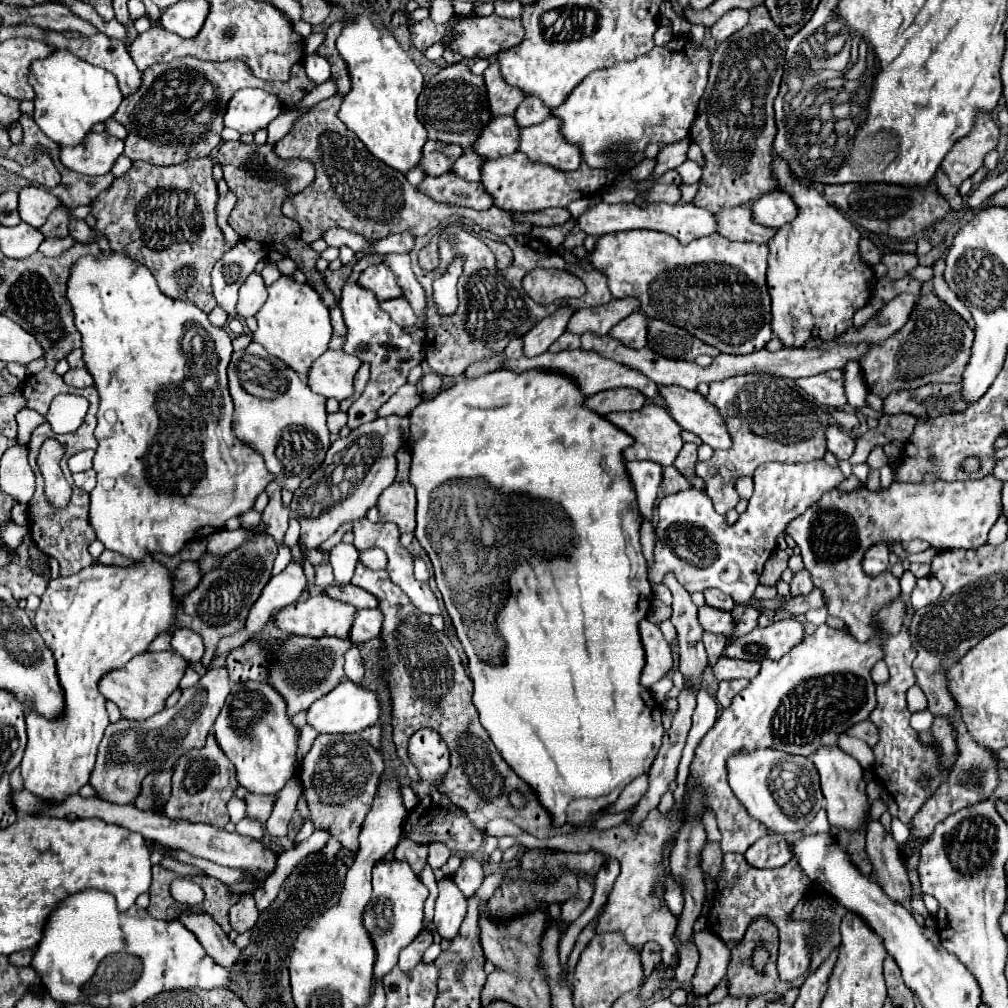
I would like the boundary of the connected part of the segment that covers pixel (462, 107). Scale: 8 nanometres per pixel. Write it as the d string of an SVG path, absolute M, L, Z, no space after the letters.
M466 63L440 69L418 97L418 119L426 127L428 139L456 143L464 149L472 147L472 143L478 141L482 129L492 119L484 75L474 75Z

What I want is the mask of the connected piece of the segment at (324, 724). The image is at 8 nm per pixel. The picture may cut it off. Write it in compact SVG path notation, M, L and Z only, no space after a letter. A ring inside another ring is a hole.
M344 679L332 689L332 693L326 693L318 701L314 701L314 705L308 709L308 725L312 725L318 733L358 733L366 727L372 727L380 719L380 713L382 707L376 691Z

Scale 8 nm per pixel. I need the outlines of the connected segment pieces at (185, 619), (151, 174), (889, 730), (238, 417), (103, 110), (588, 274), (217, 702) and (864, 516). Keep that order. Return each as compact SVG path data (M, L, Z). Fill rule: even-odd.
M268 533L248 535L248 539L240 547L226 553L220 559L220 565L216 569L208 571L202 577L200 585L182 599L184 609L176 609L178 627L188 627L202 637L204 647L206 647L206 653L204 653L206 667L210 665L210 661L214 657L218 639L238 631L244 625L246 605L252 605L260 597L262 589L266 587L266 583L272 577L272 565L276 559L276 551L278 551L278 547L276 547L276 541L272 535L268 535Z
M210 157L188 159L180 165L170 167L154 167L138 161L126 175L116 177L110 189L106 189L104 193L100 193L100 197L96 197L96 201L92 203L92 215L98 219L96 227L108 237L110 249L124 251L138 263L146 265L152 271L164 295L172 299L192 301L204 313L210 313L216 305L210 285L210 273L214 263L228 251L224 235L216 223L216 201L218 201L218 185L212 175ZM192 197L196 199L200 219L192 219Z
M906 627L898 635L886 635L884 639L884 661L890 669L890 679L886 685L876 687L876 699L878 705L872 711L870 719L878 727L880 741L876 743L874 751L874 773L886 787L886 791L894 797L898 803L898 817L902 823L910 823L910 819L916 815L920 809L922 801L926 801L940 781L944 779L940 765L944 765L944 759L956 757L956 743L954 743L954 733L952 725L948 725L948 717L939 716L935 718L935 725L931 728L936 745L924 747L918 741L918 733L910 727L910 711L906 707L906 691L914 685L914 675L912 675L912 661L916 657L916 651L910 643L910 635L906 633Z
M250 343L244 351L232 355L228 377L230 395L234 399L234 435L264 455L268 471L276 475L282 487L296 491L296 485L300 485L304 477L310 477L312 469L324 461L330 445L330 431L326 427L326 397L312 393L310 387L296 373L292 373L292 369L288 369L288 365L272 359L270 353L258 343ZM244 381L274 391L276 397L254 397L242 389Z
M56 49L52 57L44 61L34 61L30 69L28 81L32 83L36 97L34 97L34 121L36 125L58 145L72 147L80 145L86 135L92 131L96 123L104 123L110 119L122 97L116 77L112 73L94 67L68 51Z
M456 227L454 233L458 235L458 245L450 245L446 243L446 235L440 237L440 265L434 271L424 271L418 267L416 255L422 249L422 245L429 243L430 239L437 233L437 228L430 230L424 237L416 239L414 249L410 251L410 259L412 259L412 269L416 273L416 279L422 283L422 287L426 289L426 301L428 301L428 323L430 329L426 333L428 343L424 343L424 359L428 363L428 367L438 373L438 375L460 375L466 371L466 367L470 363L474 363L476 359L488 359L492 355L500 355L504 353L506 345L512 339L520 339L524 337L538 321L542 321L544 317L548 317L548 313L552 313L556 307L552 305L536 305L522 289L520 281L522 277L536 269L536 267L546 267L546 269L566 269L568 273L574 273L576 277L580 277L586 285L586 295L582 297L582 307L596 307L596 305L604 305L612 299L610 291L608 291L608 279L604 273L600 273L596 267L592 267L592 263L584 257L578 259L578 263L568 263L564 261L556 251L552 251L548 245L544 245L542 241L530 237L530 235L510 235L506 239L502 239L514 253L514 263L512 267L498 271L496 267L496 259L492 255L492 251L488 249L488 245L484 245L480 241L478 235L464 231L462 227ZM454 251L462 251L462 255L466 257L466 269L458 281L458 309L452 317L440 317L434 301L432 301L432 281L436 279L436 275L440 275L446 269L446 261L452 261Z
M224 667L208 669L208 673L198 681L198 685L182 691L178 703L170 709L164 709L150 719L130 721L120 719L106 727L104 739L98 747L96 767L90 775L90 785L96 789L98 797L110 803L126 805L132 803L140 793L142 779L156 769L172 769L176 757L186 753L192 747L204 745L206 735L212 731L212 725L232 689L228 671Z
M994 475L976 479L976 481L936 481L936 483L892 483L890 489L880 489L878 493L868 489L856 489L852 493L840 493L838 489L830 489L824 493L824 497L812 505L804 515L796 517L788 527L786 533L796 541L796 545L802 549L804 565L810 569L814 587L818 587L824 595L826 609L830 615L840 617L846 627L856 635L858 641L868 641L874 637L872 619L876 609L880 605L886 605L892 601L892 597L898 597L901 593L899 579L886 570L879 574L879 578L871 578L862 569L862 555L866 549L878 541L912 541L922 539L928 541L934 549L976 549L986 543L988 531L998 521L1002 513L1002 481L998 481Z

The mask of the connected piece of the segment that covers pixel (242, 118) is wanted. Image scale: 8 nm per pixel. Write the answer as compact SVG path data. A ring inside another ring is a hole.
M242 89L228 103L224 125L238 133L256 133L258 129L266 129L280 113L282 103L276 95L266 93L264 89Z

